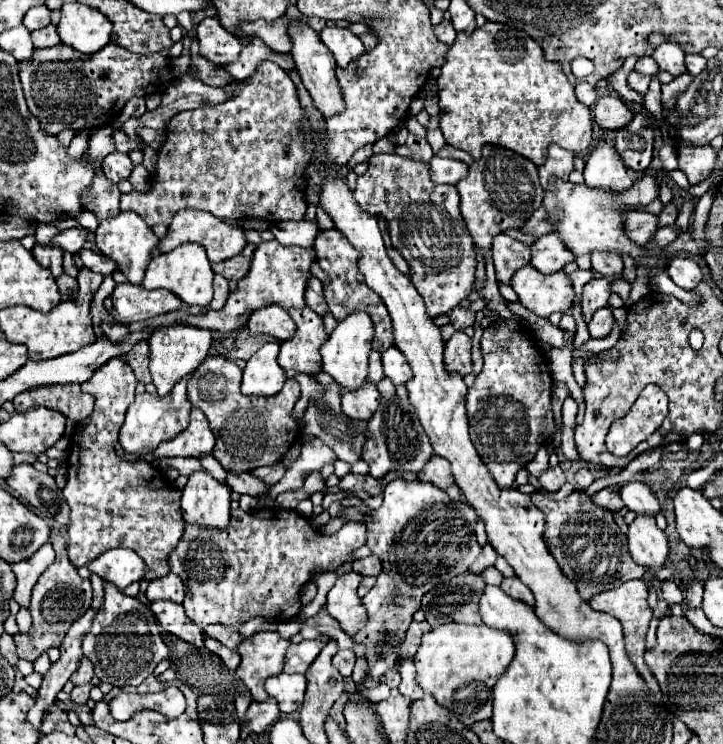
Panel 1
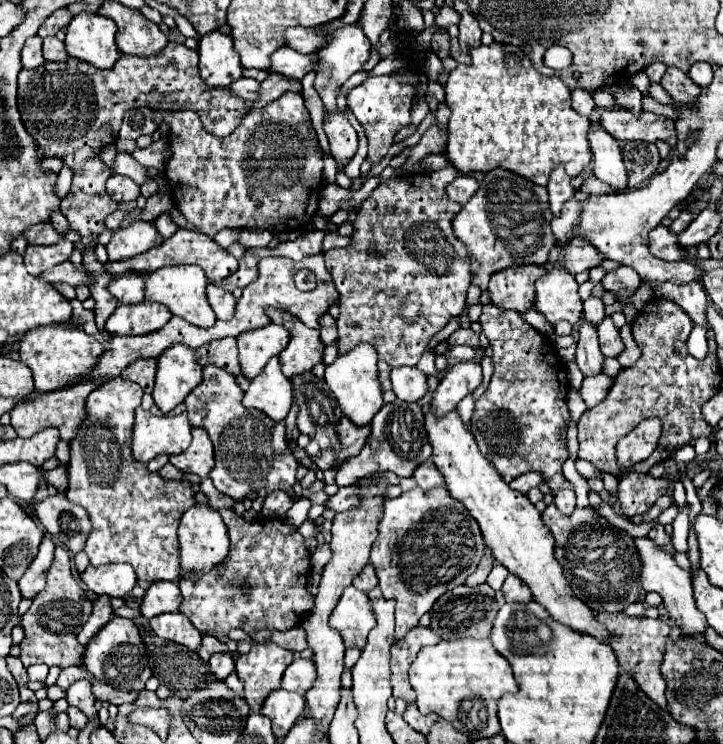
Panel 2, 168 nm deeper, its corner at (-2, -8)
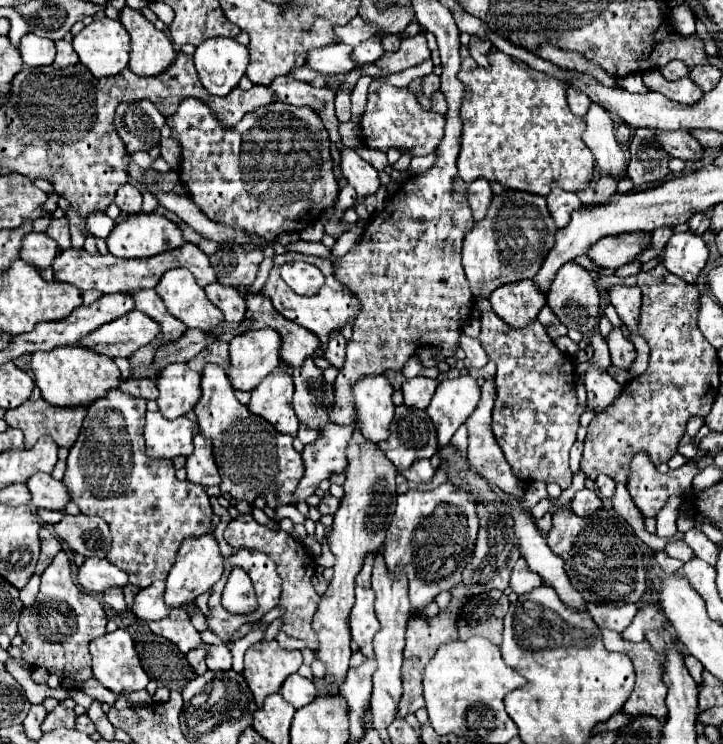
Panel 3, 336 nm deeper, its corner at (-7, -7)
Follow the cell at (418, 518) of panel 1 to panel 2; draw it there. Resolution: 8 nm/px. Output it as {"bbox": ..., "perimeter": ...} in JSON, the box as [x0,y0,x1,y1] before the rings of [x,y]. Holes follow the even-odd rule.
{"bbox":[370,487,484,641],"perimeter":[[[414,487],[394,499],[384,501],[384,515],[378,523],[378,539],[372,545],[370,563],[376,569],[376,575],[380,579],[380,589],[384,599],[396,601],[396,641],[402,639],[412,627],[418,625],[420,617],[428,613],[434,605],[434,601],[450,591],[450,587],[462,585],[468,575],[472,575],[484,555],[484,539],[478,529],[476,519],[458,503],[454,497],[450,497],[448,489],[436,487],[430,491],[422,491],[420,487]]]}

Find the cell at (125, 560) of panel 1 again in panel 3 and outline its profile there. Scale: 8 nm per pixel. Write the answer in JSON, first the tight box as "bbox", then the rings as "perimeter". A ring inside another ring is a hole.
{"bbox":[77,558,129,592],"perimeter":[[[85,558],[77,570],[77,582],[87,592],[105,592],[115,586],[127,586],[129,576],[105,558]]]}

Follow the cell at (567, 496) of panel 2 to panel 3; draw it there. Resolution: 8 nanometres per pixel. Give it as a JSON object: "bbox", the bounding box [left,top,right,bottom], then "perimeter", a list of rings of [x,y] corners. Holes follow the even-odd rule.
{"bbox":[571,488,601,516],"perimeter":[[[583,488],[581,492],[575,494],[573,502],[571,502],[571,510],[577,514],[577,516],[591,516],[595,510],[601,508],[601,498],[595,490],[587,490]]]}

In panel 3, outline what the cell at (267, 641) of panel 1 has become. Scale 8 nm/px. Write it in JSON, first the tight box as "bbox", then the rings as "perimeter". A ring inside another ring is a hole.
{"bbox":[245,640,303,706],"perimeter":[[[277,640],[259,642],[251,646],[245,654],[245,682],[249,684],[257,706],[263,706],[263,700],[269,694],[279,692],[287,676],[295,674],[303,664],[303,656],[297,650],[281,648]]]}

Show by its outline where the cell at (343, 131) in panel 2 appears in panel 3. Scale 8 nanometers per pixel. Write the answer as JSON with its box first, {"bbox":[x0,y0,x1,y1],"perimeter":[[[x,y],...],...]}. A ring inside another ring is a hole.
{"bbox":[341,148,379,198],"perimeter":[[[343,148],[341,172],[359,198],[367,198],[379,190],[379,172],[351,148]]]}

